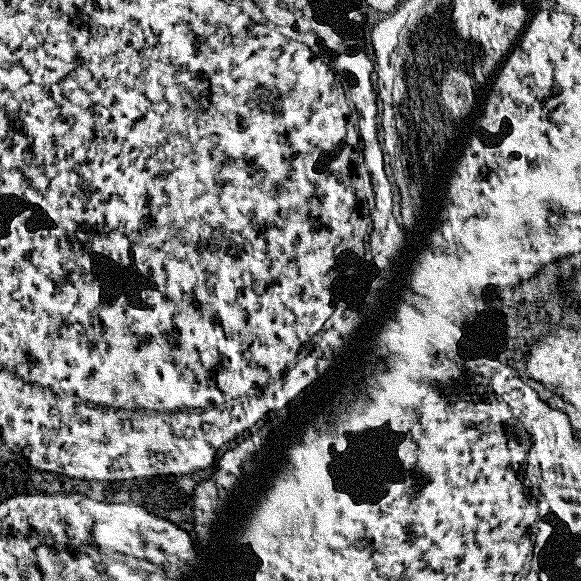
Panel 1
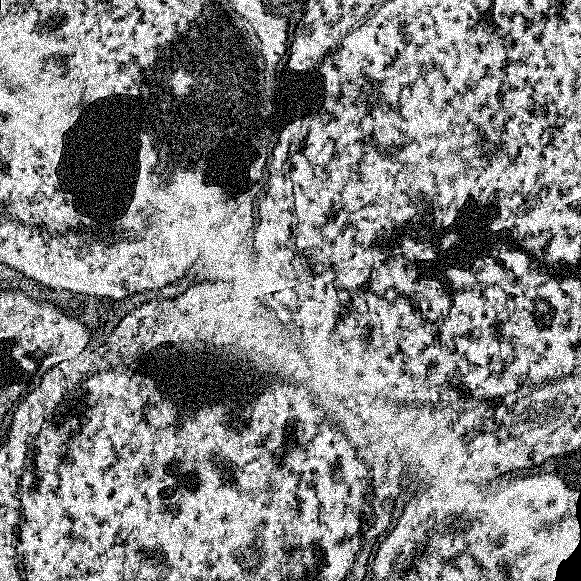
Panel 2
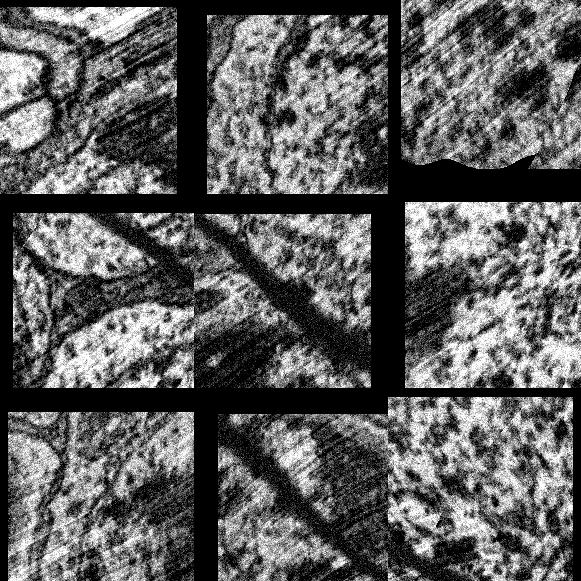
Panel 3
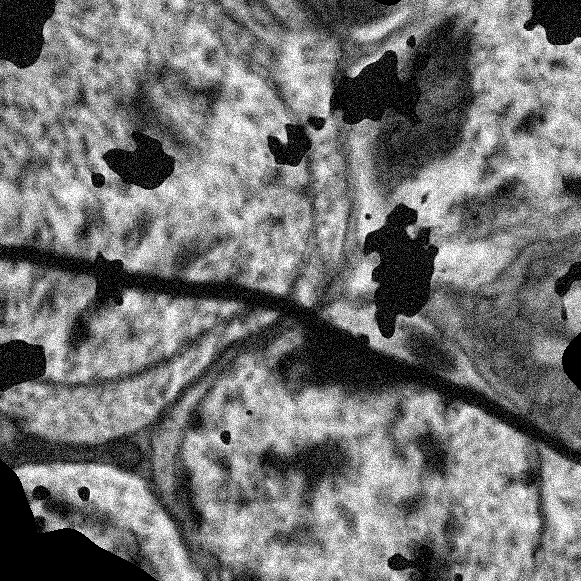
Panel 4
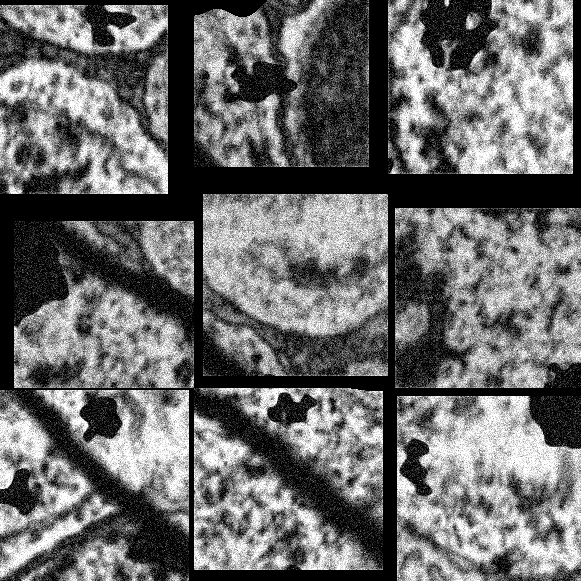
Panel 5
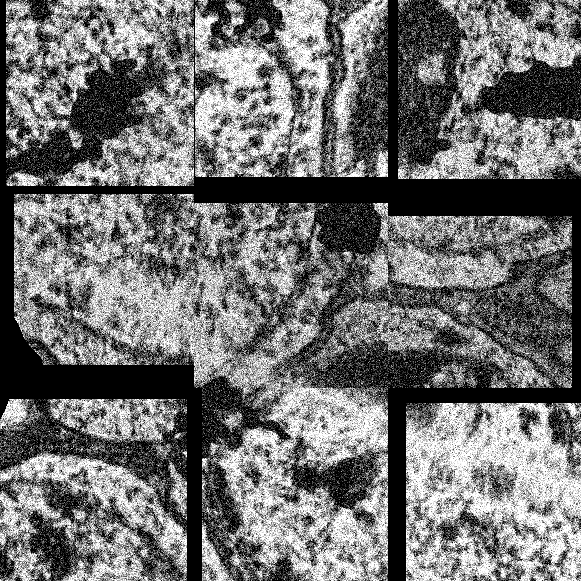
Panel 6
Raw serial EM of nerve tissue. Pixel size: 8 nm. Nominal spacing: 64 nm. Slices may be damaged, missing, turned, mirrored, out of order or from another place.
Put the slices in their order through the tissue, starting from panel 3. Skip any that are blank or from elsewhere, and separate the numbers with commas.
3, 4, 6, 1, 5, 2

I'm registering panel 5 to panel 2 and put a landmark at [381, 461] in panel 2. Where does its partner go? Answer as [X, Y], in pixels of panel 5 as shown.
[163, 70]

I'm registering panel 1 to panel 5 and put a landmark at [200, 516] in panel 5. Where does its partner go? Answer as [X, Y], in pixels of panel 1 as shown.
[2, 172]

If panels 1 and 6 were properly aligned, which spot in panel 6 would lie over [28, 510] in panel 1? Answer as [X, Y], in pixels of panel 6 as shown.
[45, 464]

